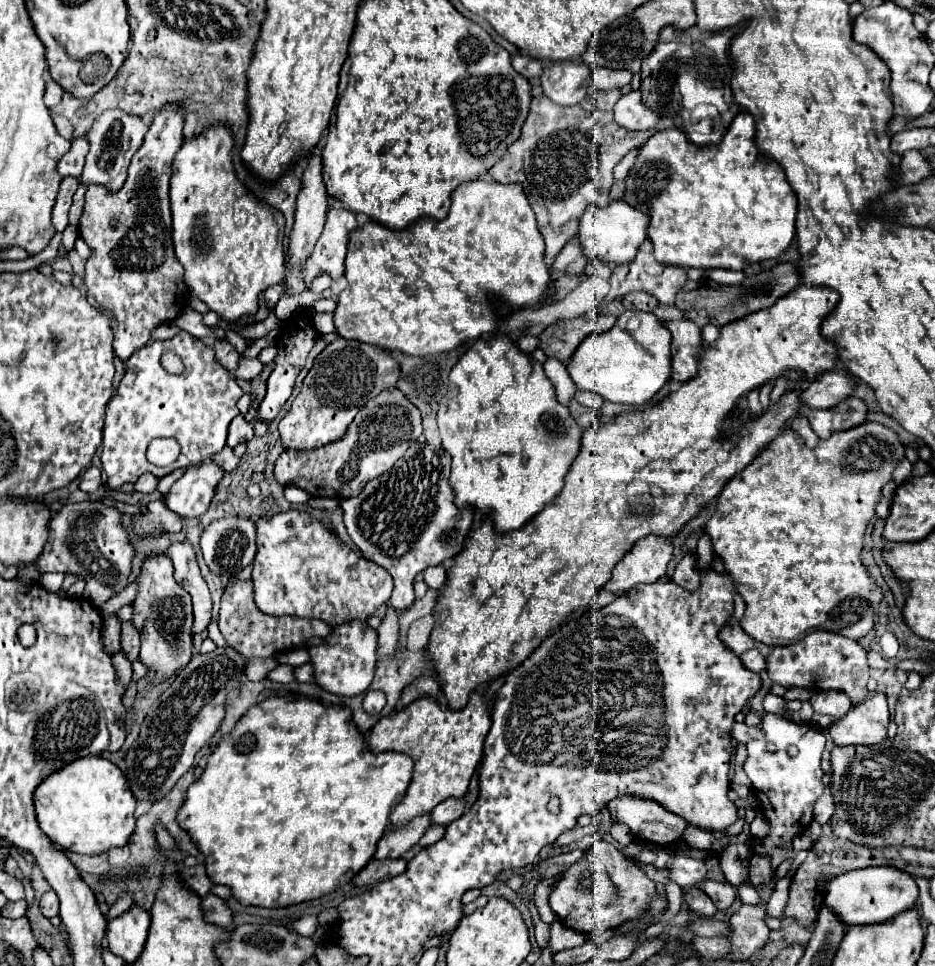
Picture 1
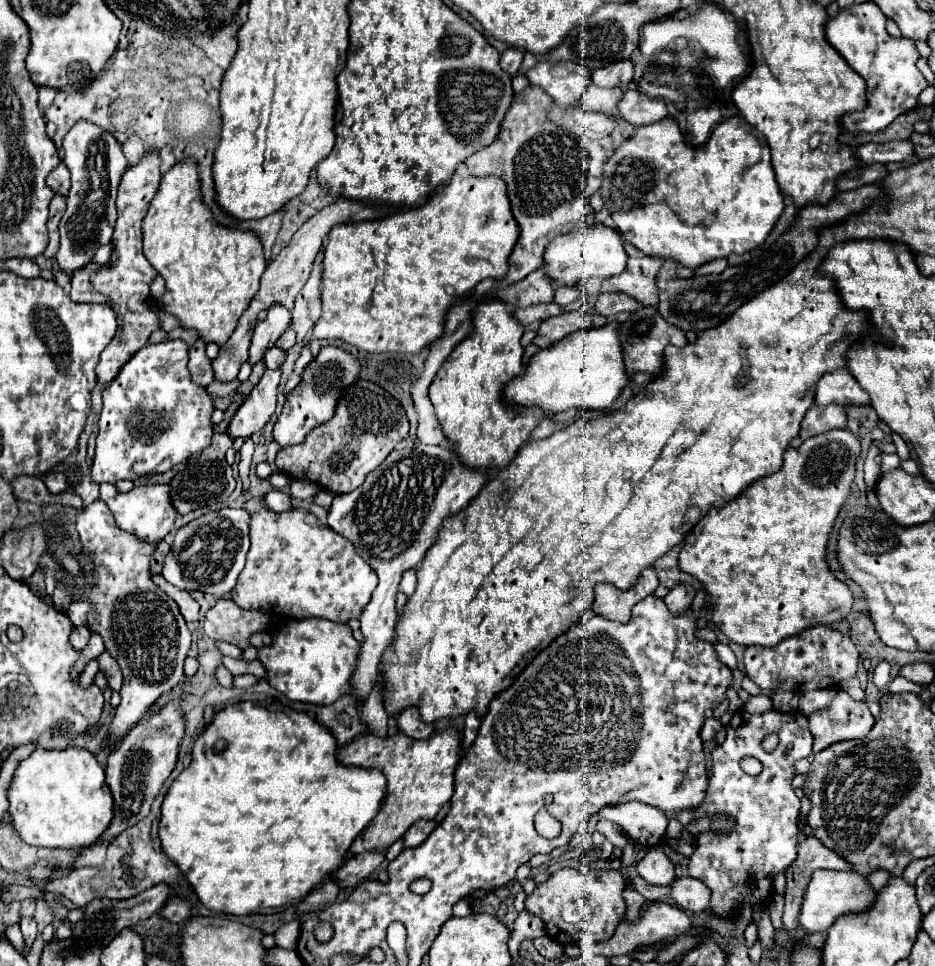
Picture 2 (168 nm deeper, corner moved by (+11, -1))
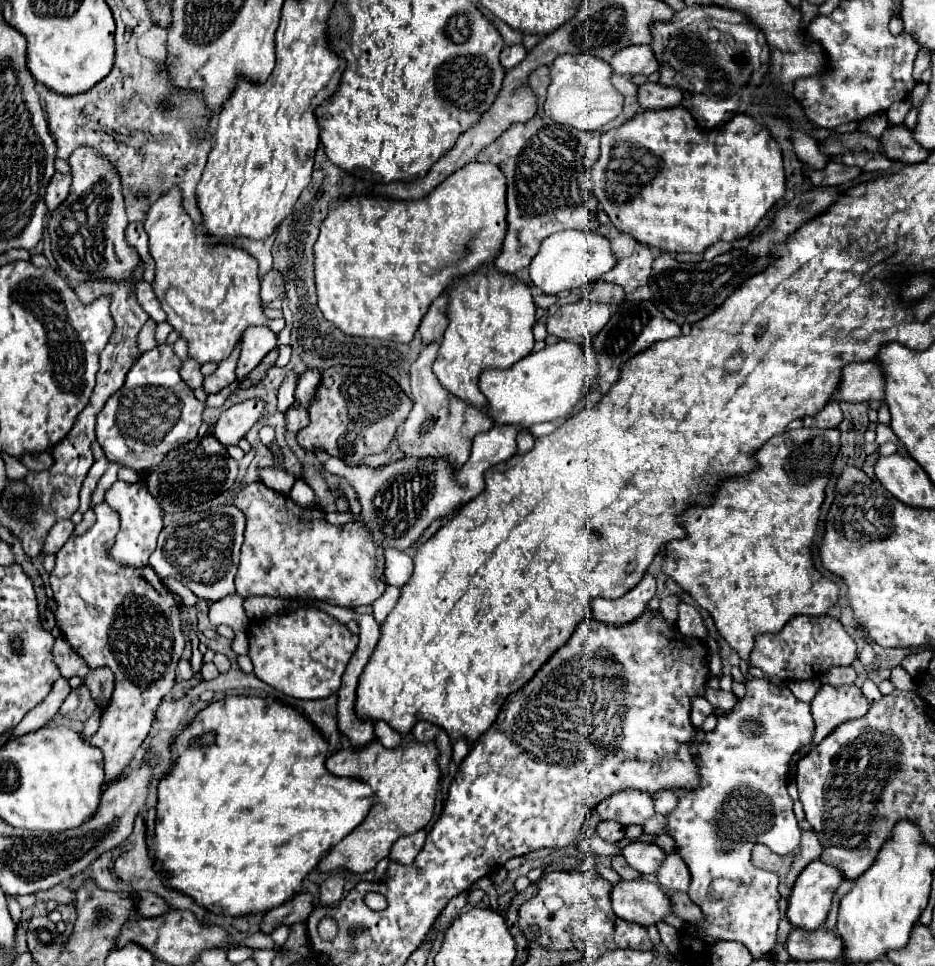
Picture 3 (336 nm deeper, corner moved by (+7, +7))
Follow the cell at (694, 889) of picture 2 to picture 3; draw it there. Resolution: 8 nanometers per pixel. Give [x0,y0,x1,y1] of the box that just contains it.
[656,852,692,892]

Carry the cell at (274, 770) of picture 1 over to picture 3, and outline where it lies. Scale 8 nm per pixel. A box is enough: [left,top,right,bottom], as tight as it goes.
[154,696,374,916]

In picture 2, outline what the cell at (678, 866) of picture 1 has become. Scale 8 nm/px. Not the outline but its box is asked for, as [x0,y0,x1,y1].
[636,848,676,886]

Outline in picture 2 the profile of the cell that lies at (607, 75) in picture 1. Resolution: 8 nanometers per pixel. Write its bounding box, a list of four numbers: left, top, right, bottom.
[592,60,634,88]

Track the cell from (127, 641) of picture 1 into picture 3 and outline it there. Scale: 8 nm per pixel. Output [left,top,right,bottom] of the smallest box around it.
[86,668,114,704]

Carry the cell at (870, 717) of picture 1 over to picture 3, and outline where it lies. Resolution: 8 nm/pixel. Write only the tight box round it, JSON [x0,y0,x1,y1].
[798,684,870,756]

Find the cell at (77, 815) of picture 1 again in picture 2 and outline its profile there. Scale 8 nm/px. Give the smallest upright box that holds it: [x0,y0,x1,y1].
[8,746,112,848]

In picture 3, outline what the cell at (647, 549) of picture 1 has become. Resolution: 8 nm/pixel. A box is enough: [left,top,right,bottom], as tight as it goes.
[594,574,656,624]

